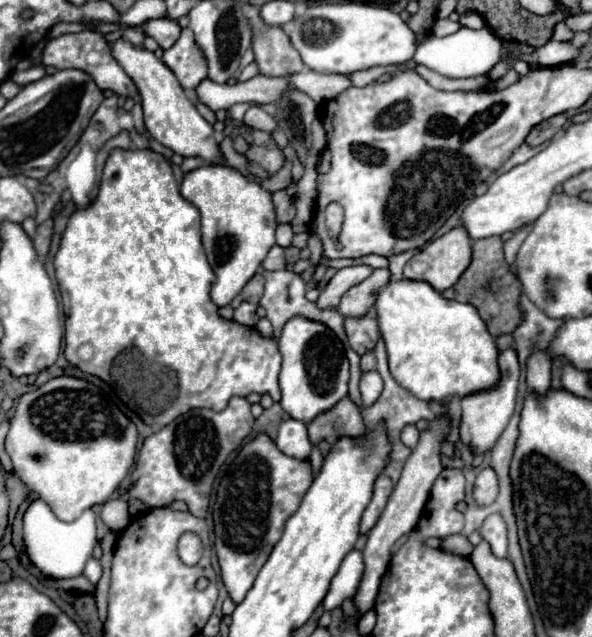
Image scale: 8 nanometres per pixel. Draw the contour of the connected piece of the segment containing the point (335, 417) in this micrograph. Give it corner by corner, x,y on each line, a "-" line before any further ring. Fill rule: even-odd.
345,396
345,400
339,400
329,412
313,418
307,428
311,444
321,442
323,438
333,444
333,440
339,440
341,436
365,434
365,424
361,426
361,412
349,396

